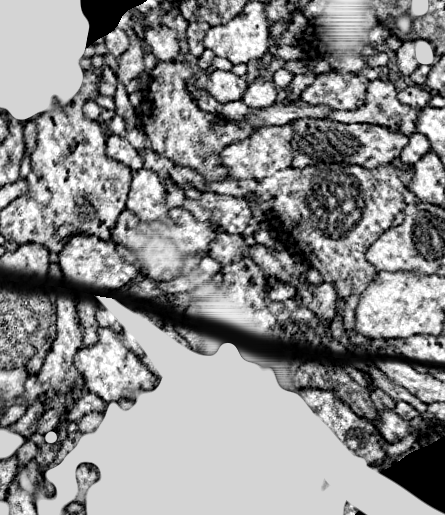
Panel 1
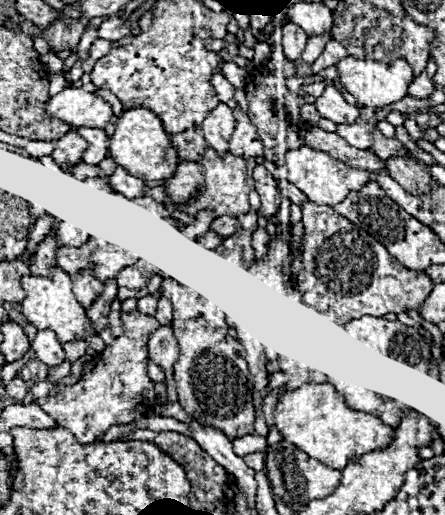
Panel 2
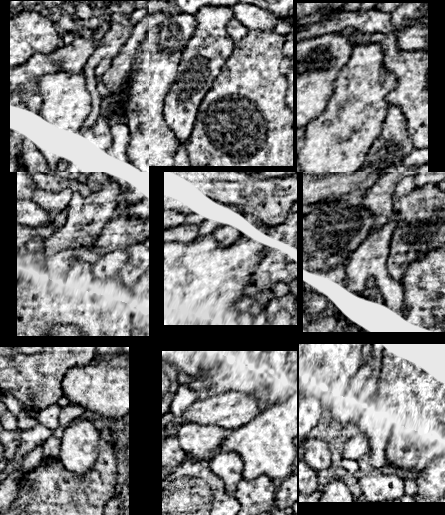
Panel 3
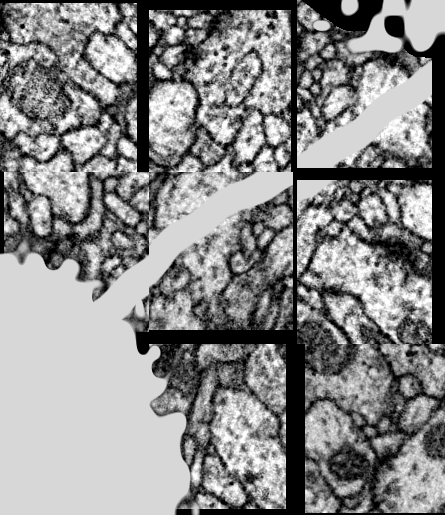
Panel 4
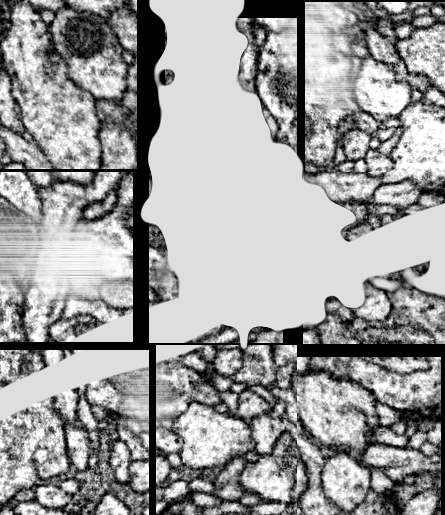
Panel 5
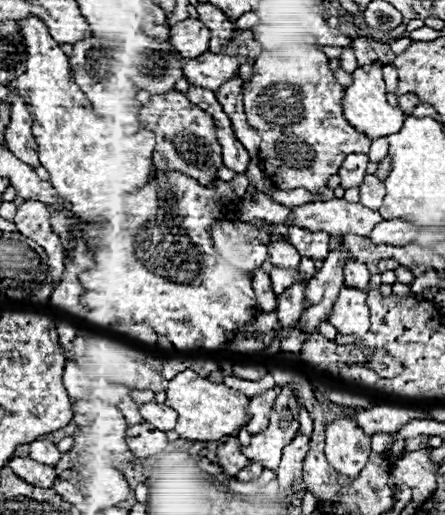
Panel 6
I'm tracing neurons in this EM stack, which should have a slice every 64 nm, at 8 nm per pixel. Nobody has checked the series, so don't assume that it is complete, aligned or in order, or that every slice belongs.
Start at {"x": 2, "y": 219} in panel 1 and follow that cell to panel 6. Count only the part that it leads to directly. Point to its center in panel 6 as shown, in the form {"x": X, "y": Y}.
{"x": 431, "y": 384}

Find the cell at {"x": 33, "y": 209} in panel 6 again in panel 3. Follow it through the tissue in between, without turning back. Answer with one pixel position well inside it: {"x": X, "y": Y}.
{"x": 405, "y": 187}

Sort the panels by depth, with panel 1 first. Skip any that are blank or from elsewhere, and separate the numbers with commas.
1, 2, 3, 4, 5, 6

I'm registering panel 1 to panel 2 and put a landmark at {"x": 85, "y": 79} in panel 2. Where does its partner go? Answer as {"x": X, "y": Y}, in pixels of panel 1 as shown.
{"x": 4, "y": 242}

